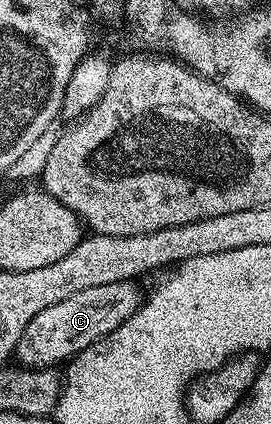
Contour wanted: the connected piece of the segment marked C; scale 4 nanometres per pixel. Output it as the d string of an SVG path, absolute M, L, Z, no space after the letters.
M134 280L96 284L96 288L84 288L84 292L75 292L72 296L68 296L68 300L60 300L60 304L52 304L52 308L44 308L44 312L36 312L36 316L28 320L28 328L24 328L18 341L17 361L27 368L52 368L58 364L56 362L65 363L73 359L81 350L87 350L89 346L101 342L116 328L120 328L120 324L127 322L142 305L144 294L138 291L138 285L139 283Z

